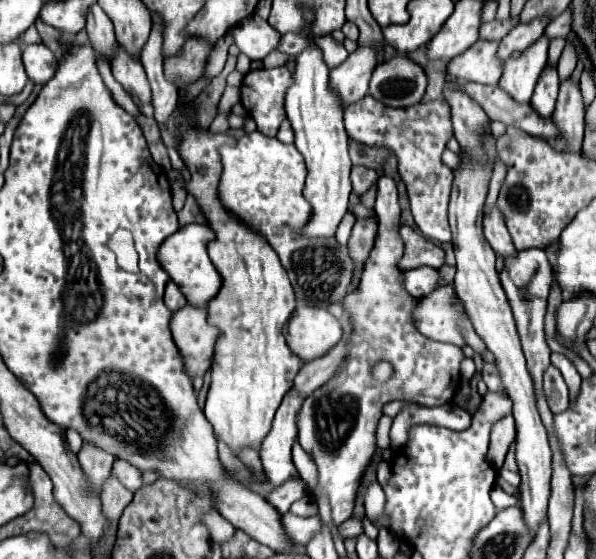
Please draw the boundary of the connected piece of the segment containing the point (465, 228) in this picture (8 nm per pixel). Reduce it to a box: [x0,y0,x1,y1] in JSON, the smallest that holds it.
[450,152,552,540]

